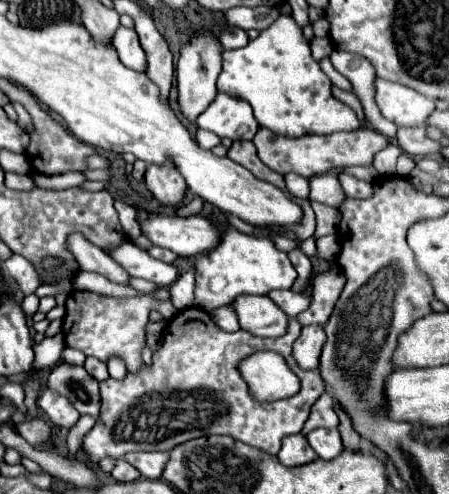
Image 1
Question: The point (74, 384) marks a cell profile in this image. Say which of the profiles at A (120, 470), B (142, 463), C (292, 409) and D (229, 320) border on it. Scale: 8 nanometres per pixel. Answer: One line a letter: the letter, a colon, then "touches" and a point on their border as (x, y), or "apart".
A: apart
B: apart
C: touches (99, 391)
D: apart

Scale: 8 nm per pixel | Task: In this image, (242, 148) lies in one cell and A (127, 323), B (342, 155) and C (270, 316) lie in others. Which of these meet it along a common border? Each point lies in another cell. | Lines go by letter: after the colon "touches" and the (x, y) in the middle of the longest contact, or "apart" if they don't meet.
A: apart
B: touches (263, 161)
C: apart

